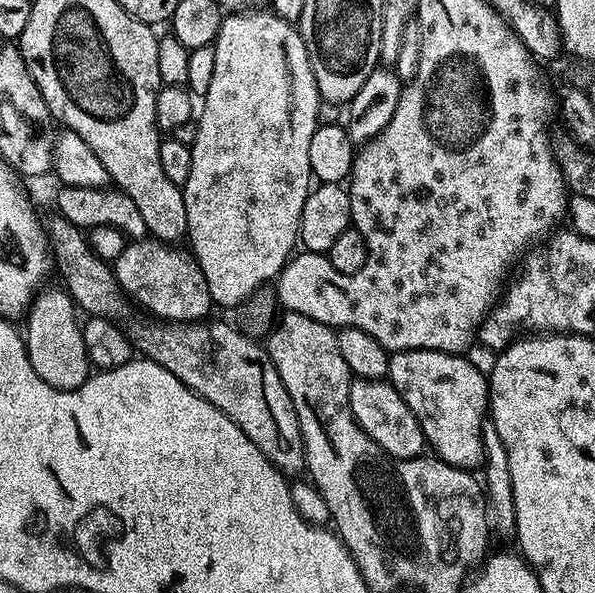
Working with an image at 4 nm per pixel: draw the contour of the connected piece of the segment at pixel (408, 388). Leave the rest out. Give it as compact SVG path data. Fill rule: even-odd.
M400 349L398 351L392 352L390 354L391 362L389 363L389 371L387 372L387 377L389 378L392 387L394 387L398 393L401 395L401 399L405 399L405 403L409 407L409 411L413 411L413 415L419 421L419 426L423 432L424 442L428 446L431 445L434 454L439 458L440 461L449 463L455 466L457 469L465 469L468 471L474 470L482 462L483 459L483 427L485 424L485 414L489 407L489 381L483 373L474 365L471 361L466 361L466 356L457 353L442 353L436 349Z

